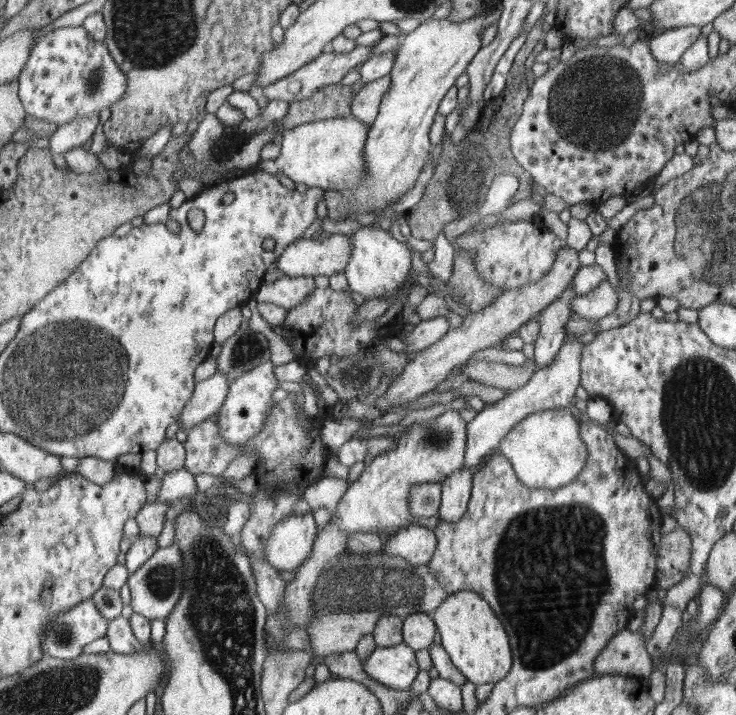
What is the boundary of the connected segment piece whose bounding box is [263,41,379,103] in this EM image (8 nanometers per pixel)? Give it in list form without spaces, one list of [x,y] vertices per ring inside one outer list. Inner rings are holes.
[[[379,41],[372,44],[372,46],[356,45],[354,50],[351,50],[346,54],[338,54],[334,52],[321,53],[316,59],[308,63],[307,66],[300,68],[299,71],[286,76],[282,80],[278,80],[278,82],[274,82],[274,84],[269,84],[264,87],[263,94],[266,95],[266,98],[269,98],[269,100],[280,99],[288,103],[300,99],[308,99],[316,93],[318,88],[324,87],[324,85],[338,83],[349,70],[352,70],[355,66],[359,66],[358,64],[362,65],[365,63],[368,58],[370,58],[372,48],[378,43]]]

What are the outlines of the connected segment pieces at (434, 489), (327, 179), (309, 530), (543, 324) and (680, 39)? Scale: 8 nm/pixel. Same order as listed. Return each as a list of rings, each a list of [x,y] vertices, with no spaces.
[[[416,483],[408,493],[408,506],[413,516],[430,517],[439,514],[442,502],[441,483]]]
[[[354,116],[310,121],[300,126],[284,128],[280,156],[260,162],[260,170],[276,179],[278,174],[284,174],[299,189],[309,187],[342,192],[355,188],[365,178],[363,150],[368,140],[368,129],[370,125],[362,124]]]
[[[313,513],[290,514],[272,527],[264,541],[266,561],[279,571],[294,571],[310,556],[317,534]]]
[[[570,286],[537,317],[540,321],[540,332],[534,342],[534,360],[539,369],[550,366],[550,362],[562,348],[566,336],[566,323],[568,323],[572,311],[570,303],[574,298],[576,297]]]
[[[678,27],[666,29],[665,32],[654,35],[650,40],[650,52],[658,64],[674,66],[686,49],[689,49],[700,37],[702,27]]]

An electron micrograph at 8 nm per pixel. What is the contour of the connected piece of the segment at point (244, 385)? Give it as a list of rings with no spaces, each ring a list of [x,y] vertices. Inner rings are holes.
[[[264,360],[264,364],[248,370],[240,378],[230,382],[226,399],[217,412],[217,428],[220,438],[226,444],[232,444],[232,446],[246,444],[248,440],[252,440],[265,428],[266,418],[268,418],[272,406],[276,404],[272,399],[272,394],[279,387],[278,383],[279,380],[275,377],[275,368],[270,360]]]

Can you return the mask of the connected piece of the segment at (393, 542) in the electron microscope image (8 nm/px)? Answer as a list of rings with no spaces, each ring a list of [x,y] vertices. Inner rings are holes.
[[[410,523],[384,544],[382,553],[404,557],[412,564],[427,565],[436,550],[436,533],[426,526]]]

